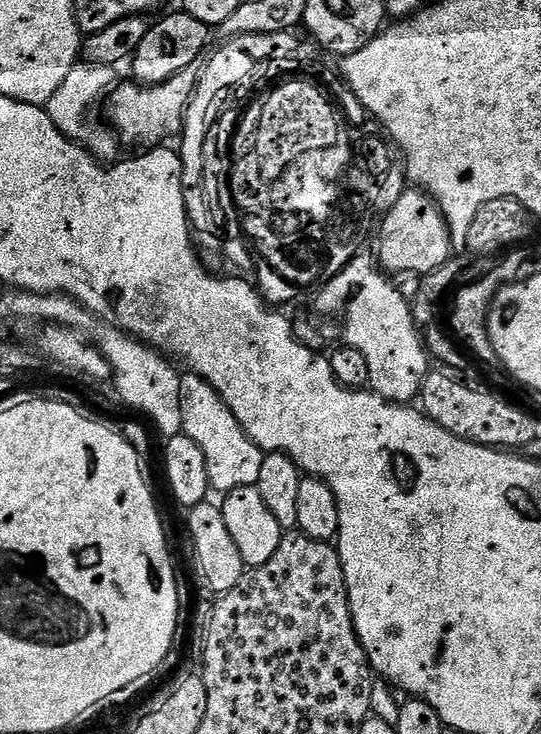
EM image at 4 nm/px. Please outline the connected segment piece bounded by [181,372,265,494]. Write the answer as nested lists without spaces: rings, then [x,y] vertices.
[[[193,372],[181,377],[182,434],[196,442],[206,460],[209,487],[223,494],[242,486],[255,485],[265,453],[242,430],[222,402],[219,394],[204,379]]]

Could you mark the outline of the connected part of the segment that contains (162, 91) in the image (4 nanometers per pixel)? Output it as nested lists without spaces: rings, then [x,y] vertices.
[[[193,66],[174,74],[166,82],[151,86],[145,86],[139,82],[117,83],[106,97],[107,123],[117,137],[124,138],[128,128],[133,128],[136,132],[145,132],[146,135],[152,136],[151,143],[156,146],[171,141],[168,140],[171,136],[179,137],[184,127],[184,111],[188,109],[188,103],[196,93],[200,71],[199,67]]]

